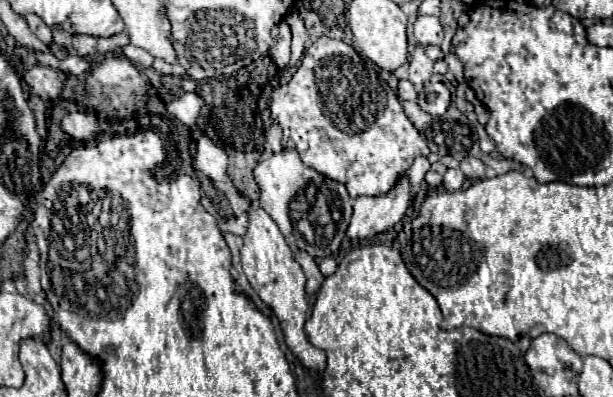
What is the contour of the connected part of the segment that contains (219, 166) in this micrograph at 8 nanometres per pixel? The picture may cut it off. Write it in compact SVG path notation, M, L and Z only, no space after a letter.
M206 134L196 141L196 158L194 158L194 168L200 170L204 176L208 176L214 182L224 182L228 184L226 168L228 168L228 156L222 148L218 148Z

